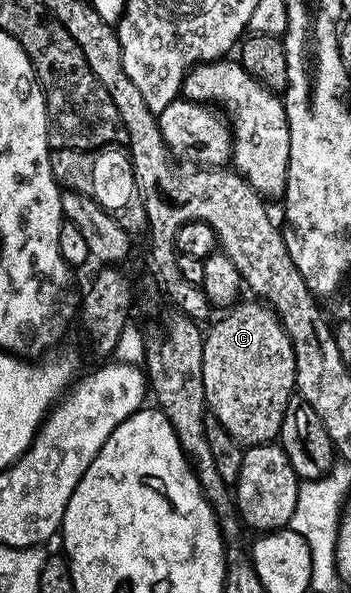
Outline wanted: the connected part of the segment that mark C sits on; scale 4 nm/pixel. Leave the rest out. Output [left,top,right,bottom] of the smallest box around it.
[202,301,296,448]

